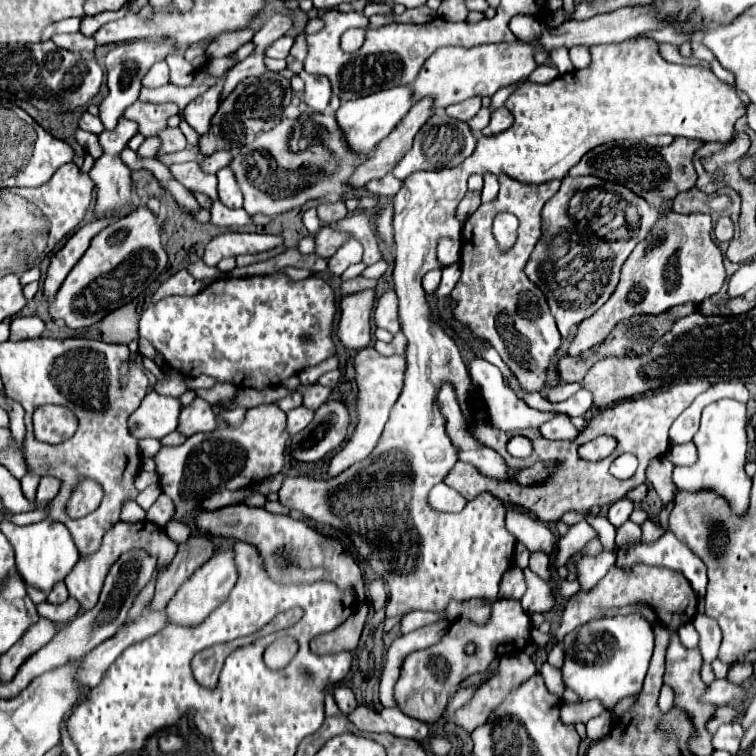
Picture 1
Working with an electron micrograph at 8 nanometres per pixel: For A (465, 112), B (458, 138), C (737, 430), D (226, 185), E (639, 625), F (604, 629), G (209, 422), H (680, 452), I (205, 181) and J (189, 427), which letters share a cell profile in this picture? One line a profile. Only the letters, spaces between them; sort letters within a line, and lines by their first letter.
A
B
C
D
E F
G J
H
I

